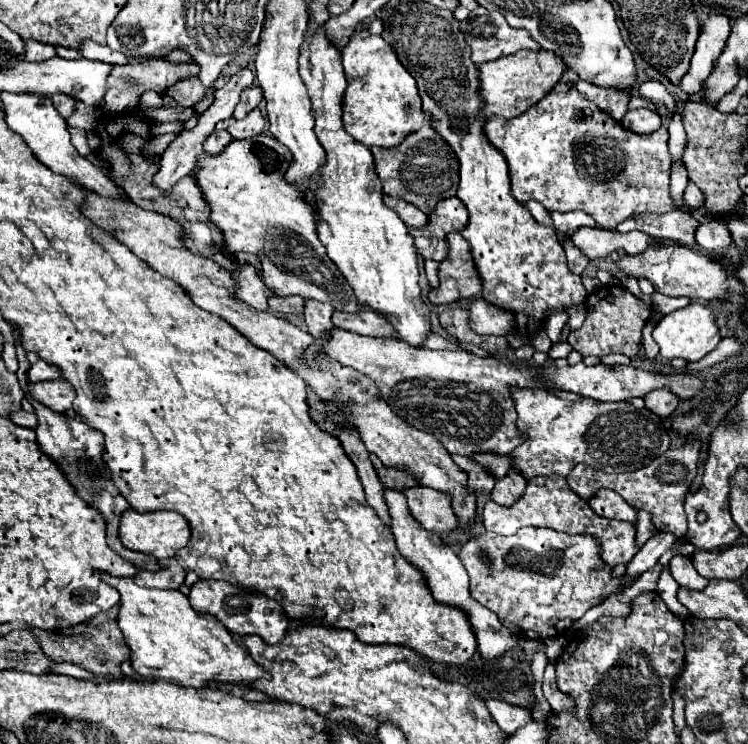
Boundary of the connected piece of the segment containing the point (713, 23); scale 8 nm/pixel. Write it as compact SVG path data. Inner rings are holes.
M708 16L704 20L700 38L696 42L696 52L692 56L690 70L680 82L682 92L688 94L690 98L702 90L706 78L710 76L710 72L714 68L716 58L724 50L730 30L732 30L732 24L730 24L728 16Z

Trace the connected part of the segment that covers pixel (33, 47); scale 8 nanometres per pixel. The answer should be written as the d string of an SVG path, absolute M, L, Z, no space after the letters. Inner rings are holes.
M26 40L24 46L26 46L24 54L26 54L28 62L44 62L44 60L56 56L56 50L50 44L44 44L38 40Z

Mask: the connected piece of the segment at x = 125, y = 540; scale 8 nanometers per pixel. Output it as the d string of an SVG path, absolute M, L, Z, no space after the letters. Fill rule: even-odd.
M126 510L122 520L120 520L120 540L126 548L138 550L144 554L152 554L158 560L172 558L180 548L184 548L190 540L190 524L182 514L168 512L168 510L158 510L158 512L136 512L136 510Z

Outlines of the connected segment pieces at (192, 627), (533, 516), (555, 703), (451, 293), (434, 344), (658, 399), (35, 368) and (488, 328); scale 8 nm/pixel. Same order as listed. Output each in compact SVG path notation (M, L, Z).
M104 574L104 580L120 592L118 626L130 644L132 668L154 680L172 680L190 688L238 686L248 688L258 678L268 678L268 672L252 660L246 648L220 624L214 616L192 612L188 598L180 590L152 590L136 586L132 578L114 578Z
M558 474L538 476L528 480L526 494L512 508L496 506L492 500L488 500L483 509L483 524L486 530L502 536L515 534L520 528L526 526L554 528L556 532L566 532L566 534L590 534L596 538L600 546L600 558L608 566L628 564L632 556L638 552L634 540L636 534L634 524L624 524L620 520L608 520L604 516L598 516L588 506L586 500L576 496L576 492L568 486L568 480Z
M548 660L546 672L544 672L544 696L546 696L546 700L548 700L548 704L552 706L554 712L572 710L572 700L568 700L568 696L564 696L556 688L556 668L554 668L552 660Z
M460 232L448 234L450 254L440 262L440 288L430 290L432 304L450 304L482 294L482 280L472 260L472 250Z
M430 332L428 336L426 336L426 340L422 342L422 346L424 348L429 349L447 349L447 350L464 350L457 342L450 342L450 340L446 340L446 338L442 338L442 336L438 336L436 332Z
M664 388L650 392L644 398L644 402L646 402L646 408L652 410L660 418L668 418L676 410L676 406L678 406L678 398L672 392L664 390Z
M38 360L36 364L32 364L30 368L28 368L28 380L30 382L40 382L40 380L58 380L60 376L58 376L58 372L56 372L56 368L52 368L52 364L48 364L48 362L42 362L42 360Z
M476 300L470 306L470 324L476 334L496 334L506 336L514 330L514 312L496 308L486 300Z

